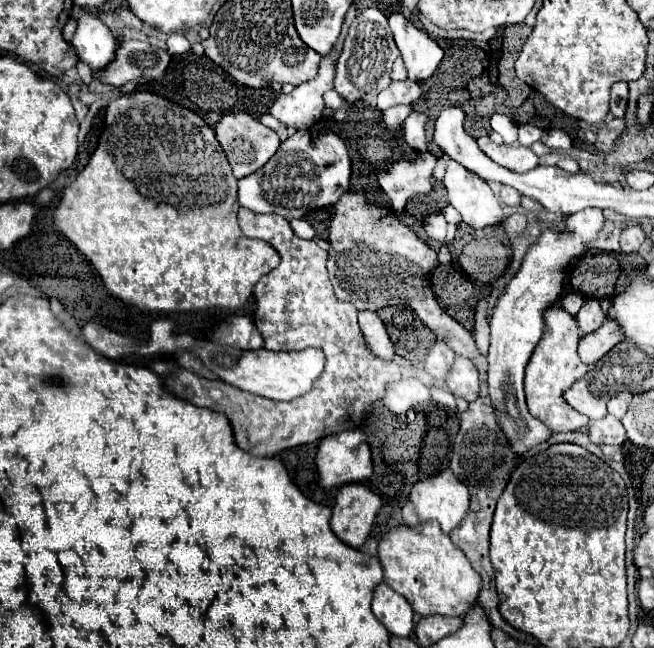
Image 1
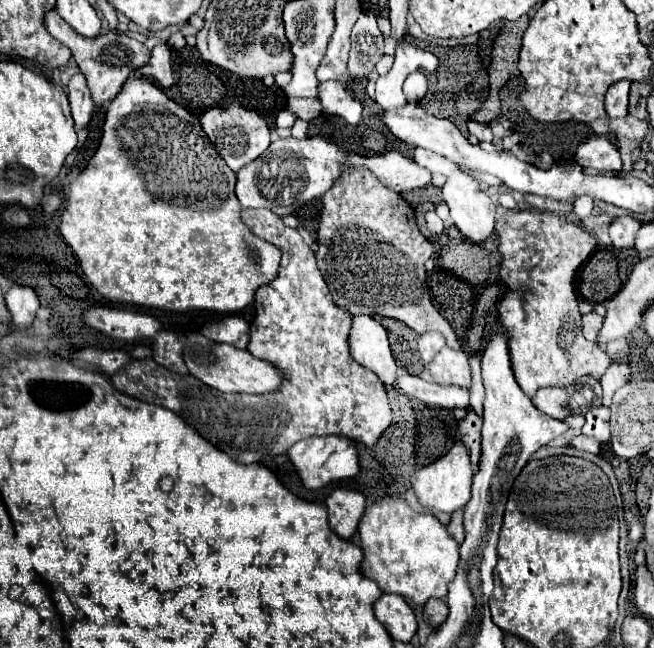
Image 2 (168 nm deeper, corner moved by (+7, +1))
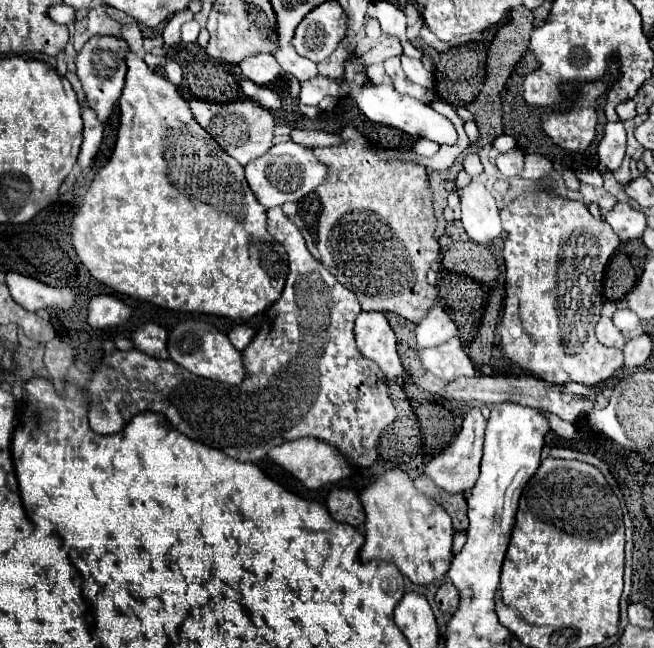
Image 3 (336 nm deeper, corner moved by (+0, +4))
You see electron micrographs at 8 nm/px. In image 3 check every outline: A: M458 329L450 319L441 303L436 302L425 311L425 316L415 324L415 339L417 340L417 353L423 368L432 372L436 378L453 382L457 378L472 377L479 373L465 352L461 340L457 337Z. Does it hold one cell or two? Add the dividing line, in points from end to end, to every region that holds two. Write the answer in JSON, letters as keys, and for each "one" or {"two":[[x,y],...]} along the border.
{"A":{"two":[[456,337],[452,336],[432,347],[417,348]]}}

